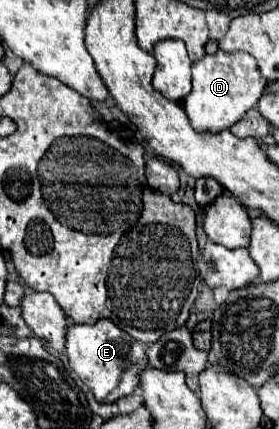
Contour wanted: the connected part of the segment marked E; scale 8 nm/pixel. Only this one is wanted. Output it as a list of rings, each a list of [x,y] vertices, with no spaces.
[[[101,318],[95,324],[69,324],[65,352],[73,372],[93,390],[99,402],[115,402],[139,386],[139,370],[147,366],[145,348],[111,320]]]

